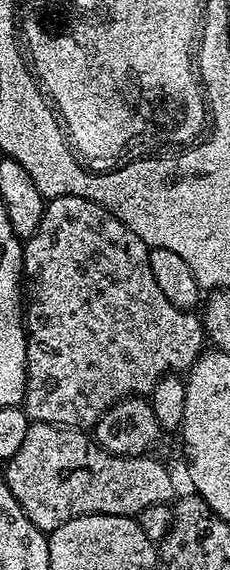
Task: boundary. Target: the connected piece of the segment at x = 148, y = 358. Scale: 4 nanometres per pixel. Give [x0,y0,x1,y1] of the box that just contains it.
[23,196,207,428]

